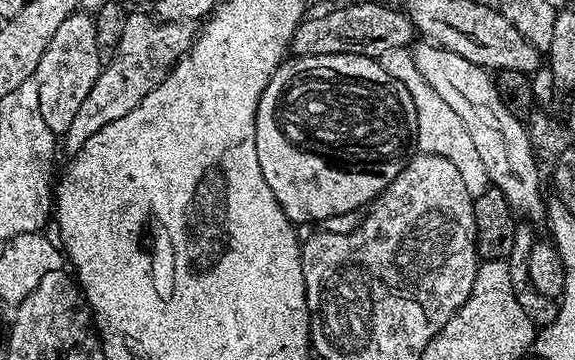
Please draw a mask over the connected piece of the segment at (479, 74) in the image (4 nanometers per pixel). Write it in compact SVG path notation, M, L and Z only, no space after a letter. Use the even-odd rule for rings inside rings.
M418 42L412 47L416 69L420 69L424 81L428 81L428 85L432 85L432 89L436 89L436 93L440 93L444 102L456 112L456 117L464 121L464 129L468 129L468 137L472 137L472 142L476 144L476 153L480 153L480 161L484 161L484 169L490 175L491 184L504 193L515 216L538 219L542 215L543 218L548 207L544 199L542 203L542 175L534 160L535 146L527 124L523 120L522 124L518 120L521 118L500 97L491 72L472 65L472 61L464 61L464 57L436 43Z

